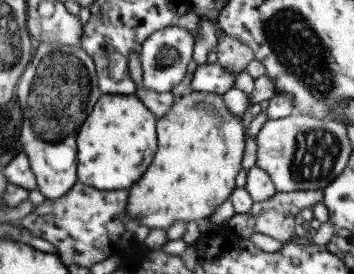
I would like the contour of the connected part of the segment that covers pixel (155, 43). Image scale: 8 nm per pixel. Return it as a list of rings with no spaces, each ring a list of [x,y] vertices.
[[[175,24],[174,27],[167,27],[158,30],[143,42],[139,56],[143,73],[143,83],[136,85],[137,89],[151,90],[158,94],[171,92],[179,85],[186,76],[188,64],[193,59],[195,38],[184,28]]]

